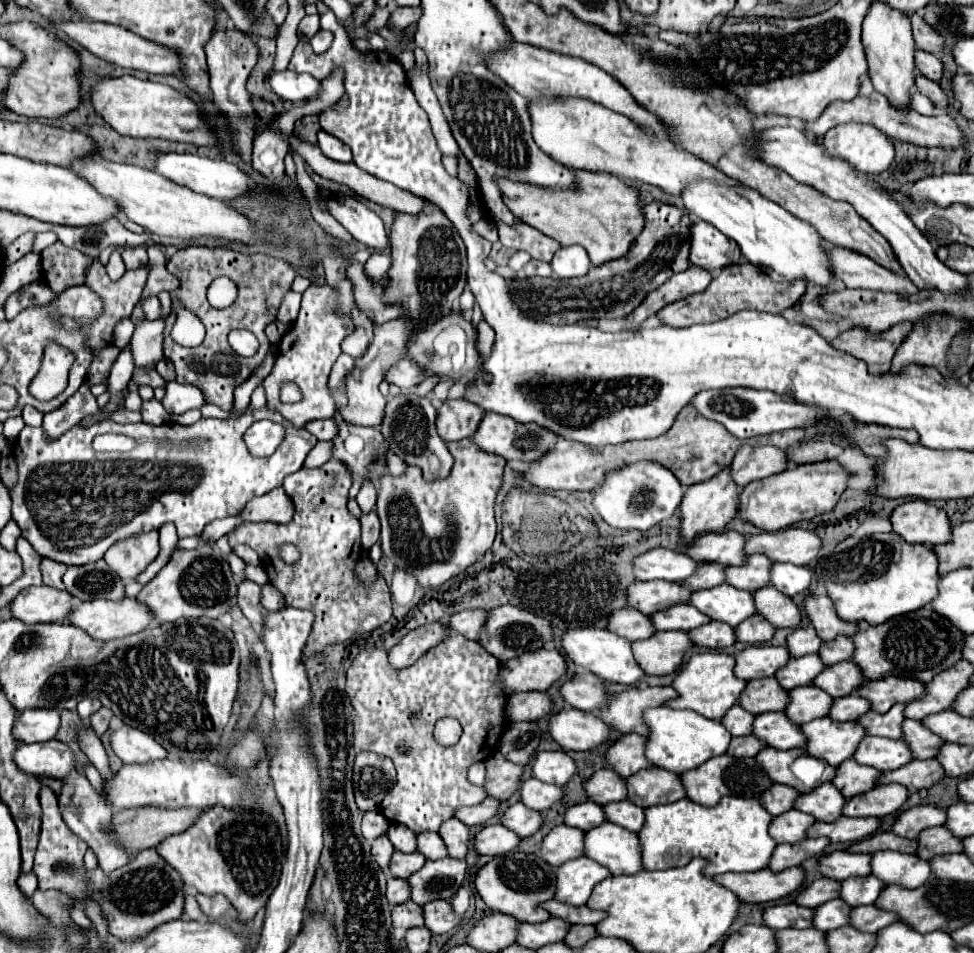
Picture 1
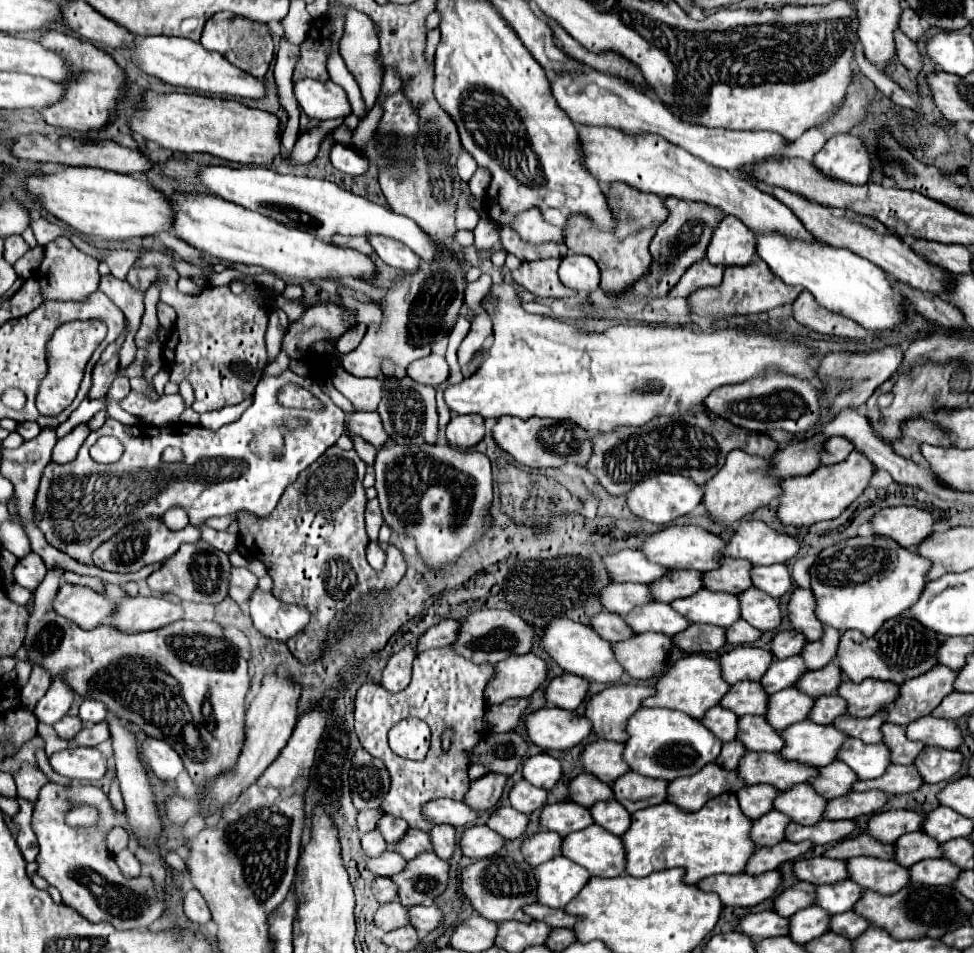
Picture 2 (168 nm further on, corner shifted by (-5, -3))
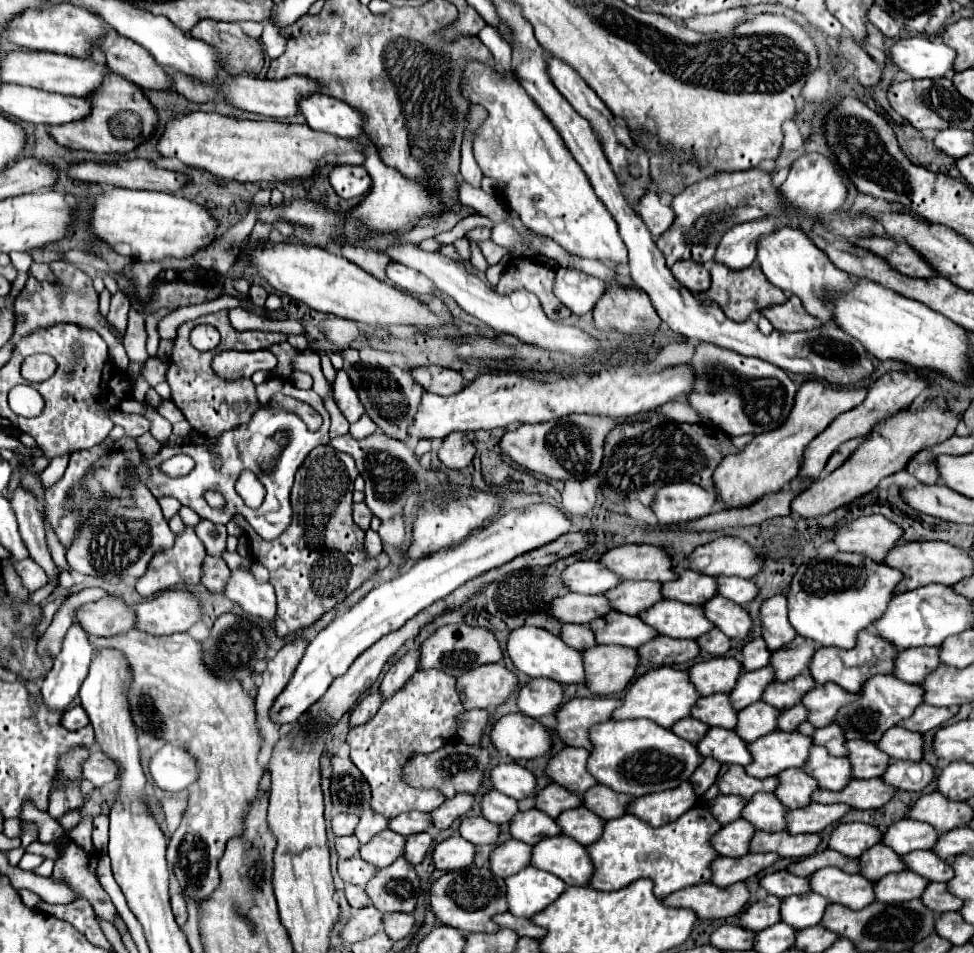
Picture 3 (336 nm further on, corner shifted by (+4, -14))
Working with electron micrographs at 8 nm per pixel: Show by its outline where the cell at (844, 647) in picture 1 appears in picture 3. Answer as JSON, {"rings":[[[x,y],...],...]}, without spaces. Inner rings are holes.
{"rings":[[[796,636],[790,642],[790,646],[784,646],[782,650],[776,650],[770,656],[770,668],[774,668],[774,678],[780,682],[786,682],[806,672],[814,650],[816,650],[816,644],[812,640]]]}

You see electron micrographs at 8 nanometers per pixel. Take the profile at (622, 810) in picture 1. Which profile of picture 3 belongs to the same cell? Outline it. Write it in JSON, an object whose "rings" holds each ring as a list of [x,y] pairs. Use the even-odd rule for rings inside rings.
{"rings":[[[578,806],[578,808],[572,808],[572,810],[564,810],[556,818],[556,822],[558,822],[558,826],[560,826],[564,836],[574,838],[582,846],[594,844],[600,838],[602,826],[604,826],[604,822],[596,814],[586,810],[584,806]]]}

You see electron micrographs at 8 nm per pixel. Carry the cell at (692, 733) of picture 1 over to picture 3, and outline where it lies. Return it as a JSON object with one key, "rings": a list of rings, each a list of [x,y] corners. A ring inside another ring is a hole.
{"rings":[[[650,720],[602,722],[602,726],[590,730],[590,742],[594,742],[594,750],[588,758],[588,770],[596,782],[634,798],[676,788],[686,782],[698,768],[698,762],[702,762],[694,744]]]}

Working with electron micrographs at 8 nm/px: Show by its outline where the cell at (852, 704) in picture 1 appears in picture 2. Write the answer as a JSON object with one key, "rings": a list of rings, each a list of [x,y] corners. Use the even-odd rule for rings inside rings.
{"rings":[[[827,695],[827,697],[815,699],[815,707],[811,709],[809,717],[815,723],[829,725],[829,723],[833,723],[837,717],[841,717],[845,713],[847,713],[847,701],[841,699],[839,695]]]}

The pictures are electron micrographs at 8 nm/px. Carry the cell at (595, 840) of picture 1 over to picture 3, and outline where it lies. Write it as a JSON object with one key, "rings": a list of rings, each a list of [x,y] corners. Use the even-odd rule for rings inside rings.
{"rings":[[[562,834],[534,844],[530,866],[562,878],[568,886],[586,886],[594,872],[586,848]]]}

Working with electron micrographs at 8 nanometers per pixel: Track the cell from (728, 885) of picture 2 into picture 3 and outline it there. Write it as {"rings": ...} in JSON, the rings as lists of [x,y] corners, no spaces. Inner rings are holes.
{"rings":[[[704,882],[702,886],[690,886],[670,894],[670,898],[664,898],[662,904],[674,908],[690,908],[698,918],[728,918],[740,914],[748,904],[748,898],[750,894],[744,882],[726,888]]]}

